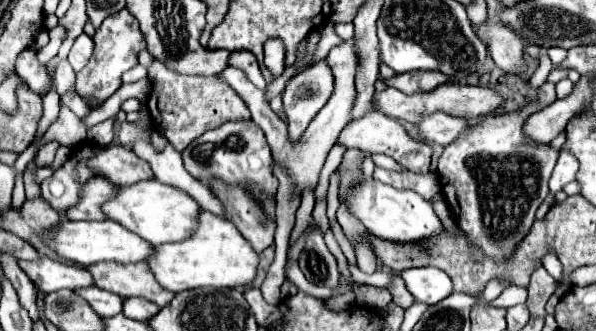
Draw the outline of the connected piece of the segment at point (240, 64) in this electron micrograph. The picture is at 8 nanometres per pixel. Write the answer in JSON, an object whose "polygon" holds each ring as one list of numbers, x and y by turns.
{"polygon":[[241,50,241,52,231,52,231,58,229,58,229,66,235,66,239,70,243,70,247,74,247,78,259,88,259,90,265,90,265,80,261,76,261,70,259,70,259,64,257,64,257,58,255,54,251,54,249,50]]}

